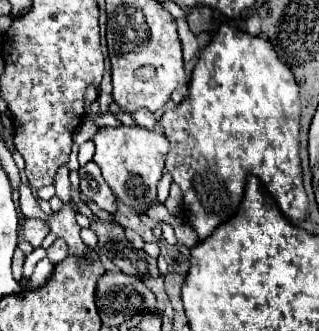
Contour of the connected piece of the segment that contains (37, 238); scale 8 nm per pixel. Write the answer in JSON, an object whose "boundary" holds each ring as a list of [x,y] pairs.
{"boundary":[[[27,218],[21,226],[19,226],[19,240],[25,238],[27,242],[31,242],[35,248],[41,246],[43,238],[49,234],[49,224],[41,218]]]}

